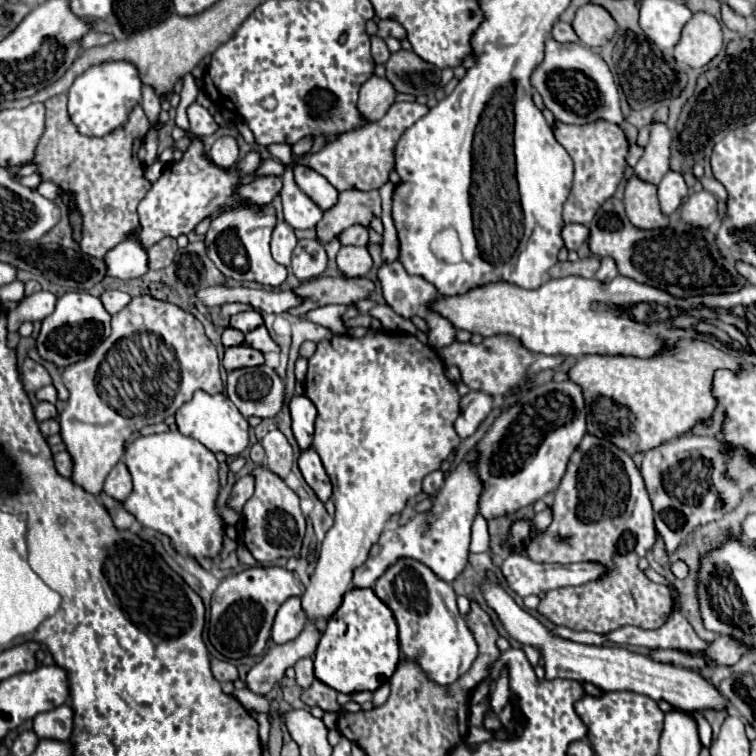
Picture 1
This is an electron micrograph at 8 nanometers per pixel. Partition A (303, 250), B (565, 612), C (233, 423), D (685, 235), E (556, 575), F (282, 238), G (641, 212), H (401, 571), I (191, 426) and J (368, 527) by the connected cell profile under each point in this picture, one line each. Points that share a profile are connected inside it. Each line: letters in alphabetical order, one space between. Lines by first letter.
A
B
C I
D
E
F
G
H
J

